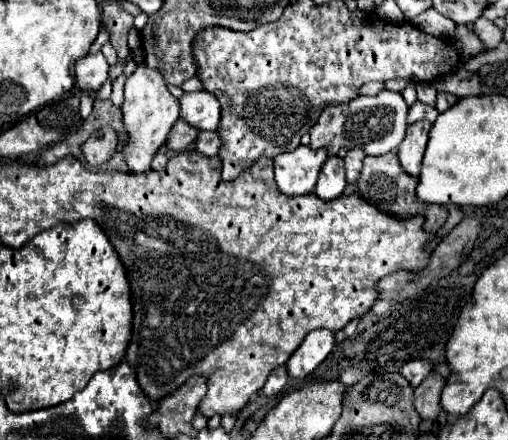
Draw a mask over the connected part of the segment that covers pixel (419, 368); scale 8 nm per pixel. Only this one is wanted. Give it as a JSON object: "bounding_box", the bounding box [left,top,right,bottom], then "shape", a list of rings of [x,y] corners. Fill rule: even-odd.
{"bounding_box":[400,360,432,388],"shape":[[[410,360],[400,368],[400,374],[410,382],[412,388],[416,388],[432,370],[432,364],[428,360]]]}

